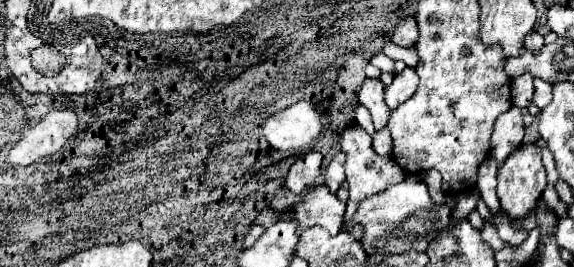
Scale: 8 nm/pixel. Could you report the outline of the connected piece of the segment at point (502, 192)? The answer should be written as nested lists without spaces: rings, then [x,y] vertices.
[[[535,144],[519,146],[499,168],[499,184],[497,184],[497,196],[501,202],[501,210],[515,222],[525,220],[537,206],[537,200],[541,198],[543,190],[547,186],[547,174],[541,162],[541,150]]]

